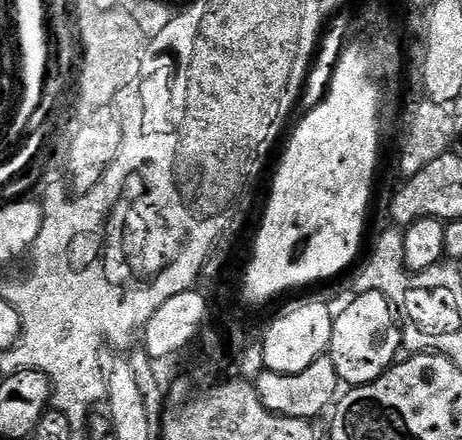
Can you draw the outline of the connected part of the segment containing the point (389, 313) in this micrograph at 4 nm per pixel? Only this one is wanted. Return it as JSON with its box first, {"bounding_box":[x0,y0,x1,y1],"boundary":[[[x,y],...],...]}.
{"bounding_box":[328,292,402,386],"boundary":[[[359,292],[353,298],[355,300],[334,317],[328,349],[339,381],[346,386],[370,384],[380,378],[399,359],[402,348],[400,320],[390,299],[379,292]]]}

